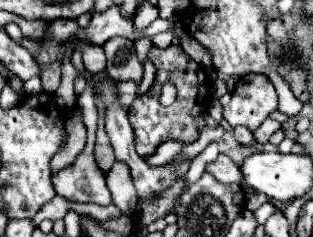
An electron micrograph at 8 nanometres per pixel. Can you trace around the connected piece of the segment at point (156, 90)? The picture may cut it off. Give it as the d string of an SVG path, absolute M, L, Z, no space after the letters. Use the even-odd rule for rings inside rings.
M170 46L166 50L150 48L148 60L156 66L156 80L154 80L152 88L146 94L142 94L138 100L134 100L132 106L128 108L128 118L130 118L130 124L136 134L136 152L142 158L152 156L156 152L156 148L168 140L176 140L182 144L196 142L198 134L200 134L196 128L196 116L206 114L208 98L210 98L208 84L206 84L208 82L206 70L202 66L198 66L190 56L186 56L180 46ZM168 80L178 88L178 98L172 106L166 108L158 102L158 96L160 96L162 84Z

